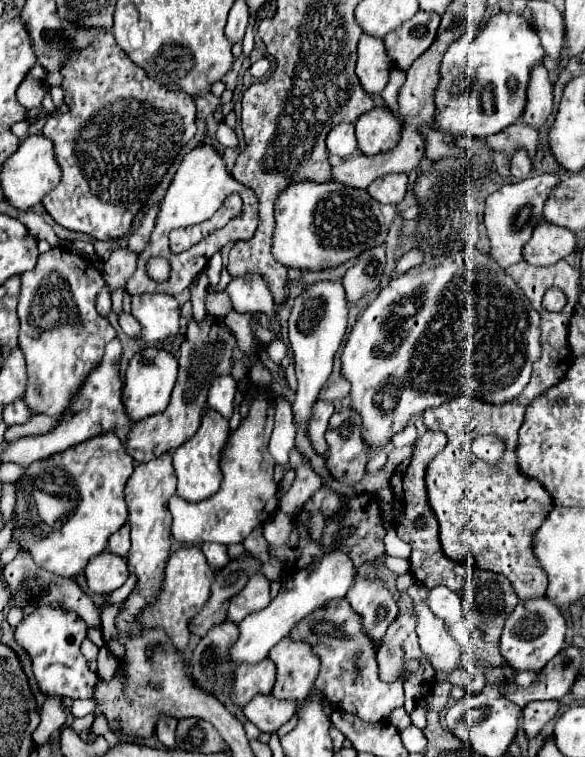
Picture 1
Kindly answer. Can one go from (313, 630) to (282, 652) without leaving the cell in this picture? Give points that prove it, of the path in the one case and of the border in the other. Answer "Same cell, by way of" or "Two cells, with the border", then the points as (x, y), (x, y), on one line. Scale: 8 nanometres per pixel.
Two cells, with the border (290, 636), (294, 640), (307, 642), (315, 650), (315, 653), (319, 656), (319, 659), (321, 660), (319, 676), (315, 681), (314, 690)

